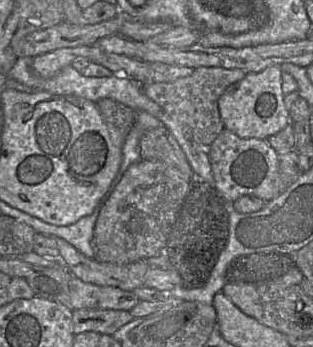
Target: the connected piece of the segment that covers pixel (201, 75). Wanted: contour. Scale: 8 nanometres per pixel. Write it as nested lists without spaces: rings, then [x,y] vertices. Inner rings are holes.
[[[199,67],[186,77],[170,82],[143,85],[143,91],[162,110],[176,117],[188,129],[198,145],[208,148],[224,129],[218,110],[219,97],[226,88],[240,81],[248,73],[238,68]]]

